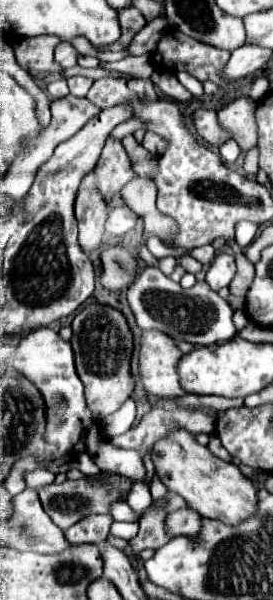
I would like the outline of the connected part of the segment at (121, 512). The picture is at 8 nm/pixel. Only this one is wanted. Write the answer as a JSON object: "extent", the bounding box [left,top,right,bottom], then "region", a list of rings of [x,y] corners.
{"extent":[110,502,153,522],"region":[[[116,502],[111,505],[110,514],[115,521],[137,522],[141,516],[153,508],[150,505],[142,514],[135,513],[126,502]]]}

